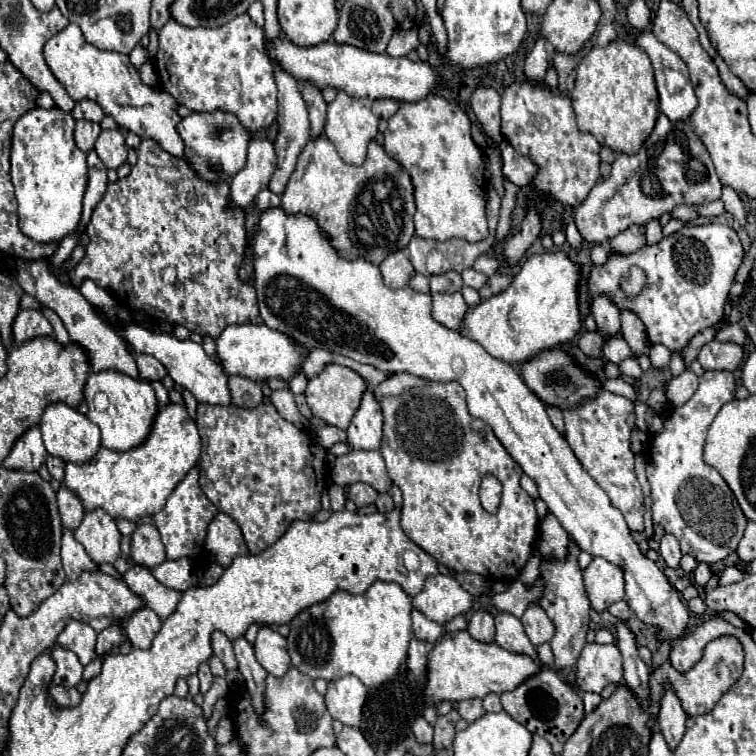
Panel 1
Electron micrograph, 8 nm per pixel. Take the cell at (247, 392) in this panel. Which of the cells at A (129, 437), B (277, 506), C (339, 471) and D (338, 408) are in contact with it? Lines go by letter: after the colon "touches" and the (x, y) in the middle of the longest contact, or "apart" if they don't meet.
A: apart
B: touches (246, 407)
C: apart
D: apart

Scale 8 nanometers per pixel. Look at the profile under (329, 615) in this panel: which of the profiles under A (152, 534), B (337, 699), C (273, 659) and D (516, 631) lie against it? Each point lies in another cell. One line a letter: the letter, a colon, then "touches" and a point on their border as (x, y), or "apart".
A: apart
B: touches (351, 674)
C: touches (288, 652)
D: apart

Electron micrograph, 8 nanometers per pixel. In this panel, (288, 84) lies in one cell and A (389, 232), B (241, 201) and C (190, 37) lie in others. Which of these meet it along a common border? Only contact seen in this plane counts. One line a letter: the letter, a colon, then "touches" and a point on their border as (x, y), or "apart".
A: touches (295, 166)
B: touches (275, 165)
C: touches (276, 91)

